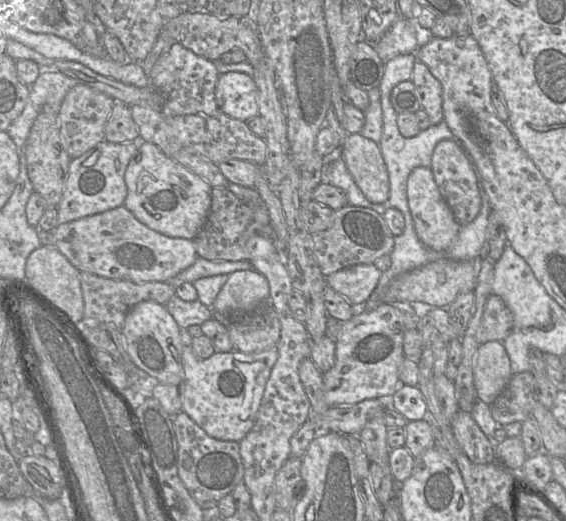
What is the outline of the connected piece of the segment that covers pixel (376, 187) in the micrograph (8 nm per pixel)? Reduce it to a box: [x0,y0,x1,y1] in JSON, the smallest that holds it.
[341,133,389,203]

